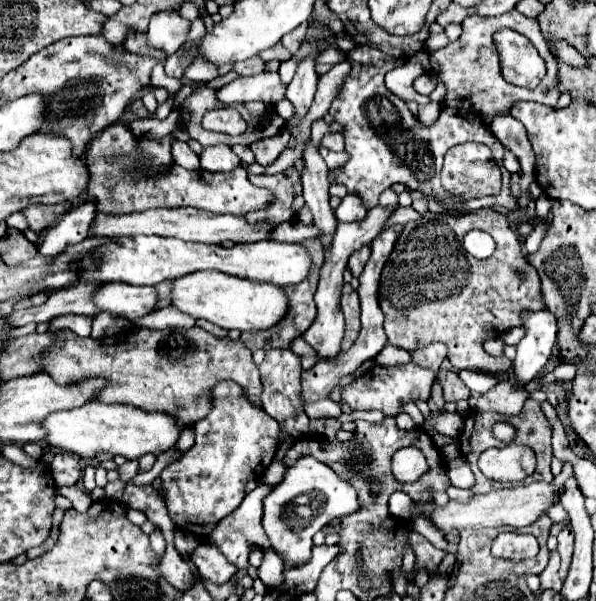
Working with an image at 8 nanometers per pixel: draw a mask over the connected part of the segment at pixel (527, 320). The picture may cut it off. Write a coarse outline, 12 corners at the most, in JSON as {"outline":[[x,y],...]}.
{"outline":[[548,309],[522,311],[526,335],[516,345],[514,373],[538,377],[556,345]]}

